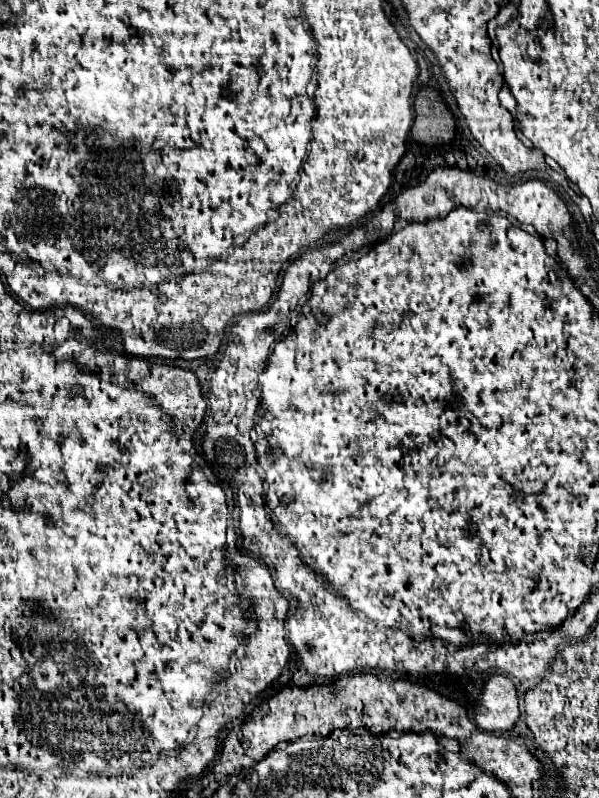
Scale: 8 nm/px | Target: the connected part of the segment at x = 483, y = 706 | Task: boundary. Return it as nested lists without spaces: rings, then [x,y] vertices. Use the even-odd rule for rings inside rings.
[[[504,675],[488,677],[480,695],[480,705],[474,707],[476,725],[484,731],[506,731],[516,723],[518,715],[514,683]]]

